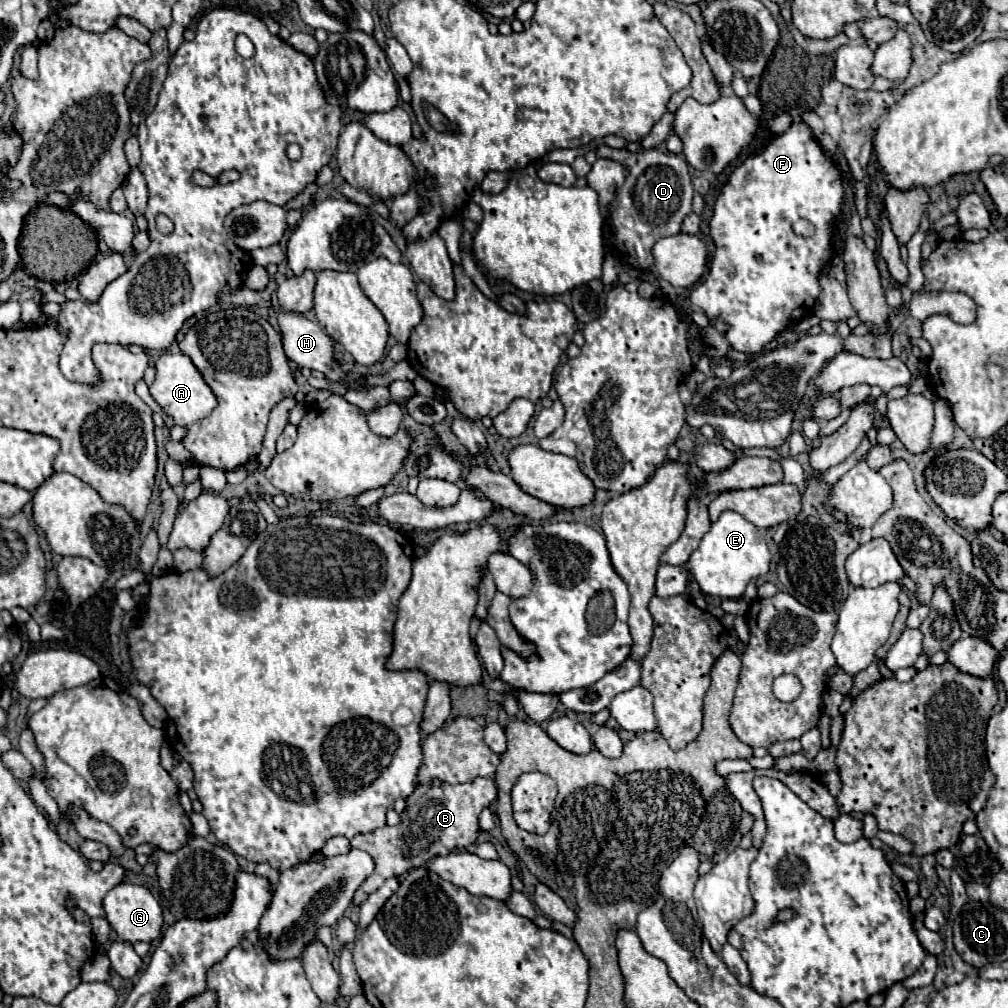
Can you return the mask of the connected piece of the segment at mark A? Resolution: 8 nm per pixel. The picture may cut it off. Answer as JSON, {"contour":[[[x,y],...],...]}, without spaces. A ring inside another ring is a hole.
{"contour":[[[180,351],[164,353],[156,359],[156,379],[150,385],[150,393],[162,405],[164,413],[174,417],[176,425],[184,425],[184,427],[204,419],[218,405],[216,395],[212,393],[210,385],[204,381],[198,367],[192,363],[192,359],[188,355],[184,355]]]}

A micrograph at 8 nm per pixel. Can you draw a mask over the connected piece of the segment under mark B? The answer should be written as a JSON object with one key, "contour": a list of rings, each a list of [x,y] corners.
{"contour":[[[490,777],[474,779],[462,785],[444,785],[434,781],[430,785],[418,785],[418,789],[406,799],[406,811],[400,825],[382,827],[366,835],[356,835],[350,843],[352,847],[366,849],[376,859],[374,873],[358,887],[354,893],[354,905],[362,905],[370,893],[374,893],[386,879],[400,877],[412,867],[422,867],[428,859],[436,855],[448,855],[454,849],[468,847],[476,843],[480,835],[478,815],[484,807],[492,805],[496,799],[496,785]]]}

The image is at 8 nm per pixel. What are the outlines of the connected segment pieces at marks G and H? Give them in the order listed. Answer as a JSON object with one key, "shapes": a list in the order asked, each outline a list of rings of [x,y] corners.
{"shapes":[[[[120,883],[116,885],[106,897],[104,897],[104,911],[110,927],[116,931],[120,941],[136,943],[136,941],[154,941],[162,933],[162,907],[158,899],[152,895],[152,891],[144,885],[136,883]]],[[[278,311],[284,351],[302,369],[328,373],[336,367],[334,339],[316,323],[300,313]]]]}

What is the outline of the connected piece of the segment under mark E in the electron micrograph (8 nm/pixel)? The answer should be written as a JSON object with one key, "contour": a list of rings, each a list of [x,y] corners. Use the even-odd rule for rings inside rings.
{"contour":[[[722,511],[720,519],[712,523],[710,531],[702,537],[698,549],[690,555],[688,567],[700,589],[712,597],[742,597],[752,577],[768,573],[770,551],[756,525],[746,521],[736,511]]]}

